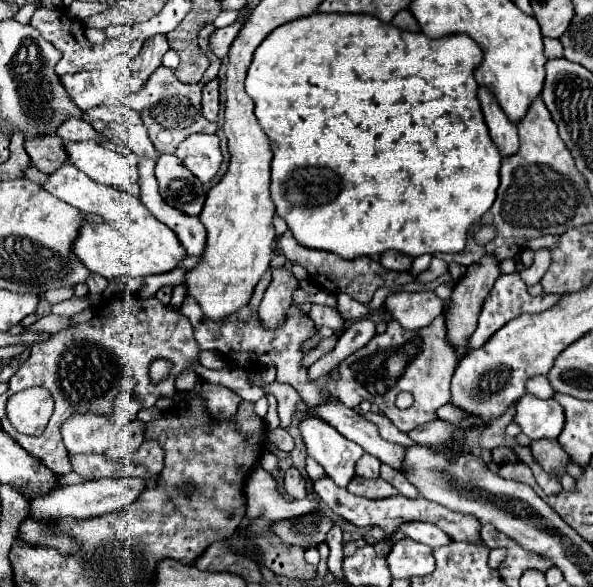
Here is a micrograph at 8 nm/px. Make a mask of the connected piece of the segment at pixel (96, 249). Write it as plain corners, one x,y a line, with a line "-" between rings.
63,163
55,173
49,175
49,179
45,181
45,191
77,207
83,217
97,215
103,219
101,223
83,221
81,231
73,243
73,255
77,255
77,259
91,273
103,275
105,279
123,275
147,277
175,269
177,263
187,255
173,231
161,221
153,219
139,197
133,197
117,187
95,183
71,163

